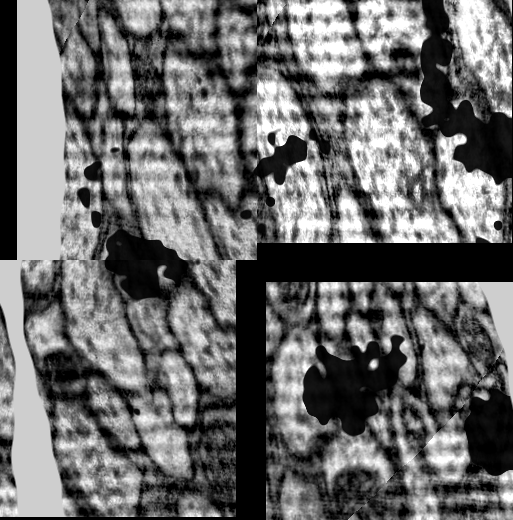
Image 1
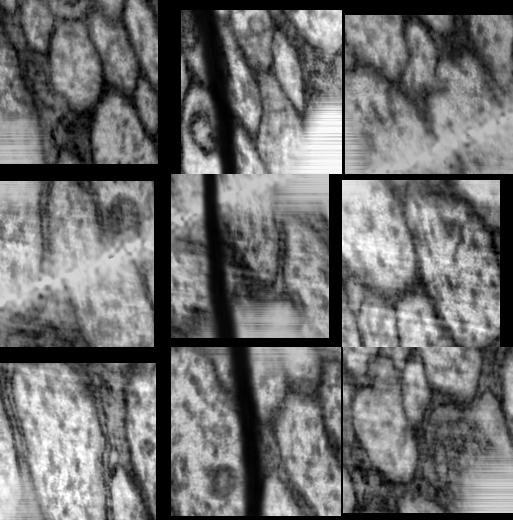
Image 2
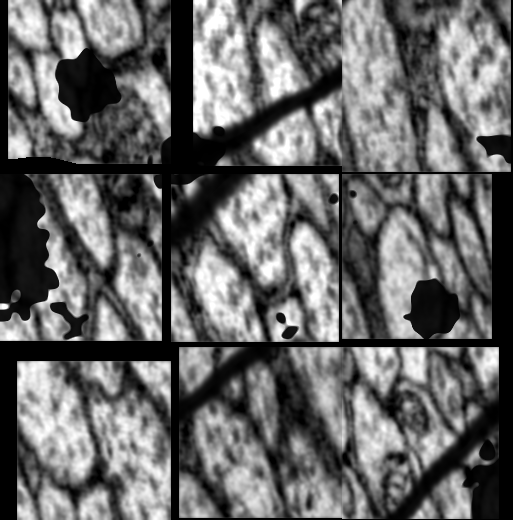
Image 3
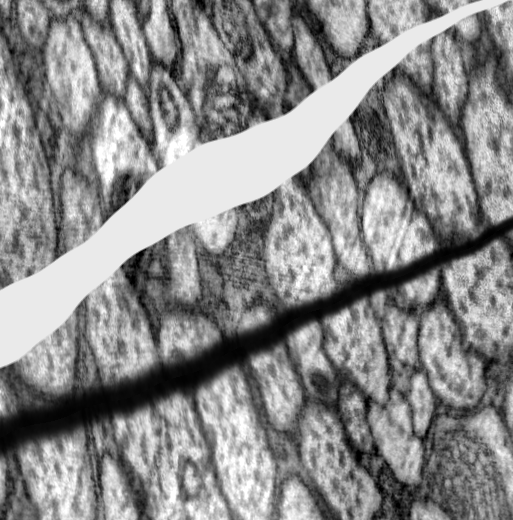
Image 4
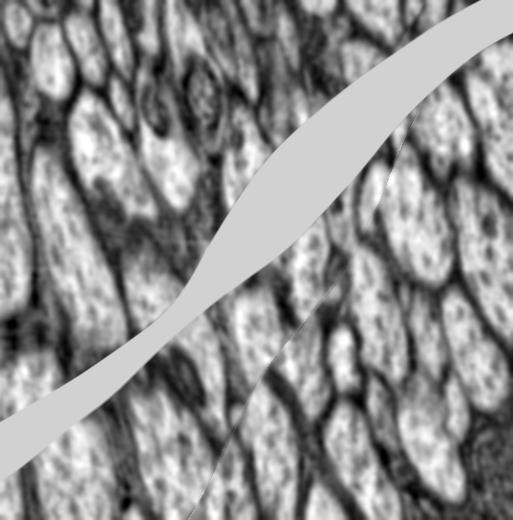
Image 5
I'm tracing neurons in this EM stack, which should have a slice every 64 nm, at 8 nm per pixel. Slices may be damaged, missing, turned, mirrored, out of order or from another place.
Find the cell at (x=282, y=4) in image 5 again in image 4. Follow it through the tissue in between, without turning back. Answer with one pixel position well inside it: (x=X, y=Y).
(x=309, y=56)

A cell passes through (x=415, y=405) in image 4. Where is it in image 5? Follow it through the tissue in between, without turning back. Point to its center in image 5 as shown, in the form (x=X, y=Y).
(x=460, y=421)

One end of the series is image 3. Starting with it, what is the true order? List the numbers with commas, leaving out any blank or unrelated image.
3, 1, 4, 2, 5

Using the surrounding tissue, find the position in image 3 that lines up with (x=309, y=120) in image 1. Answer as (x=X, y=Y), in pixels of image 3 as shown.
(x=399, y=30)

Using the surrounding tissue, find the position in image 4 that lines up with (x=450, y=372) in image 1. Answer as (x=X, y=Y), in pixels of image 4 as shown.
(x=204, y=61)

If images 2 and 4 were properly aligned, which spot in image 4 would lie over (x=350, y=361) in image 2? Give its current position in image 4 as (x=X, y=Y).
(x=363, y=372)

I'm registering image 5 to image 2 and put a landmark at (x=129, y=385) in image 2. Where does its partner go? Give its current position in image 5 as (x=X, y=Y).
(x=128, y=409)

